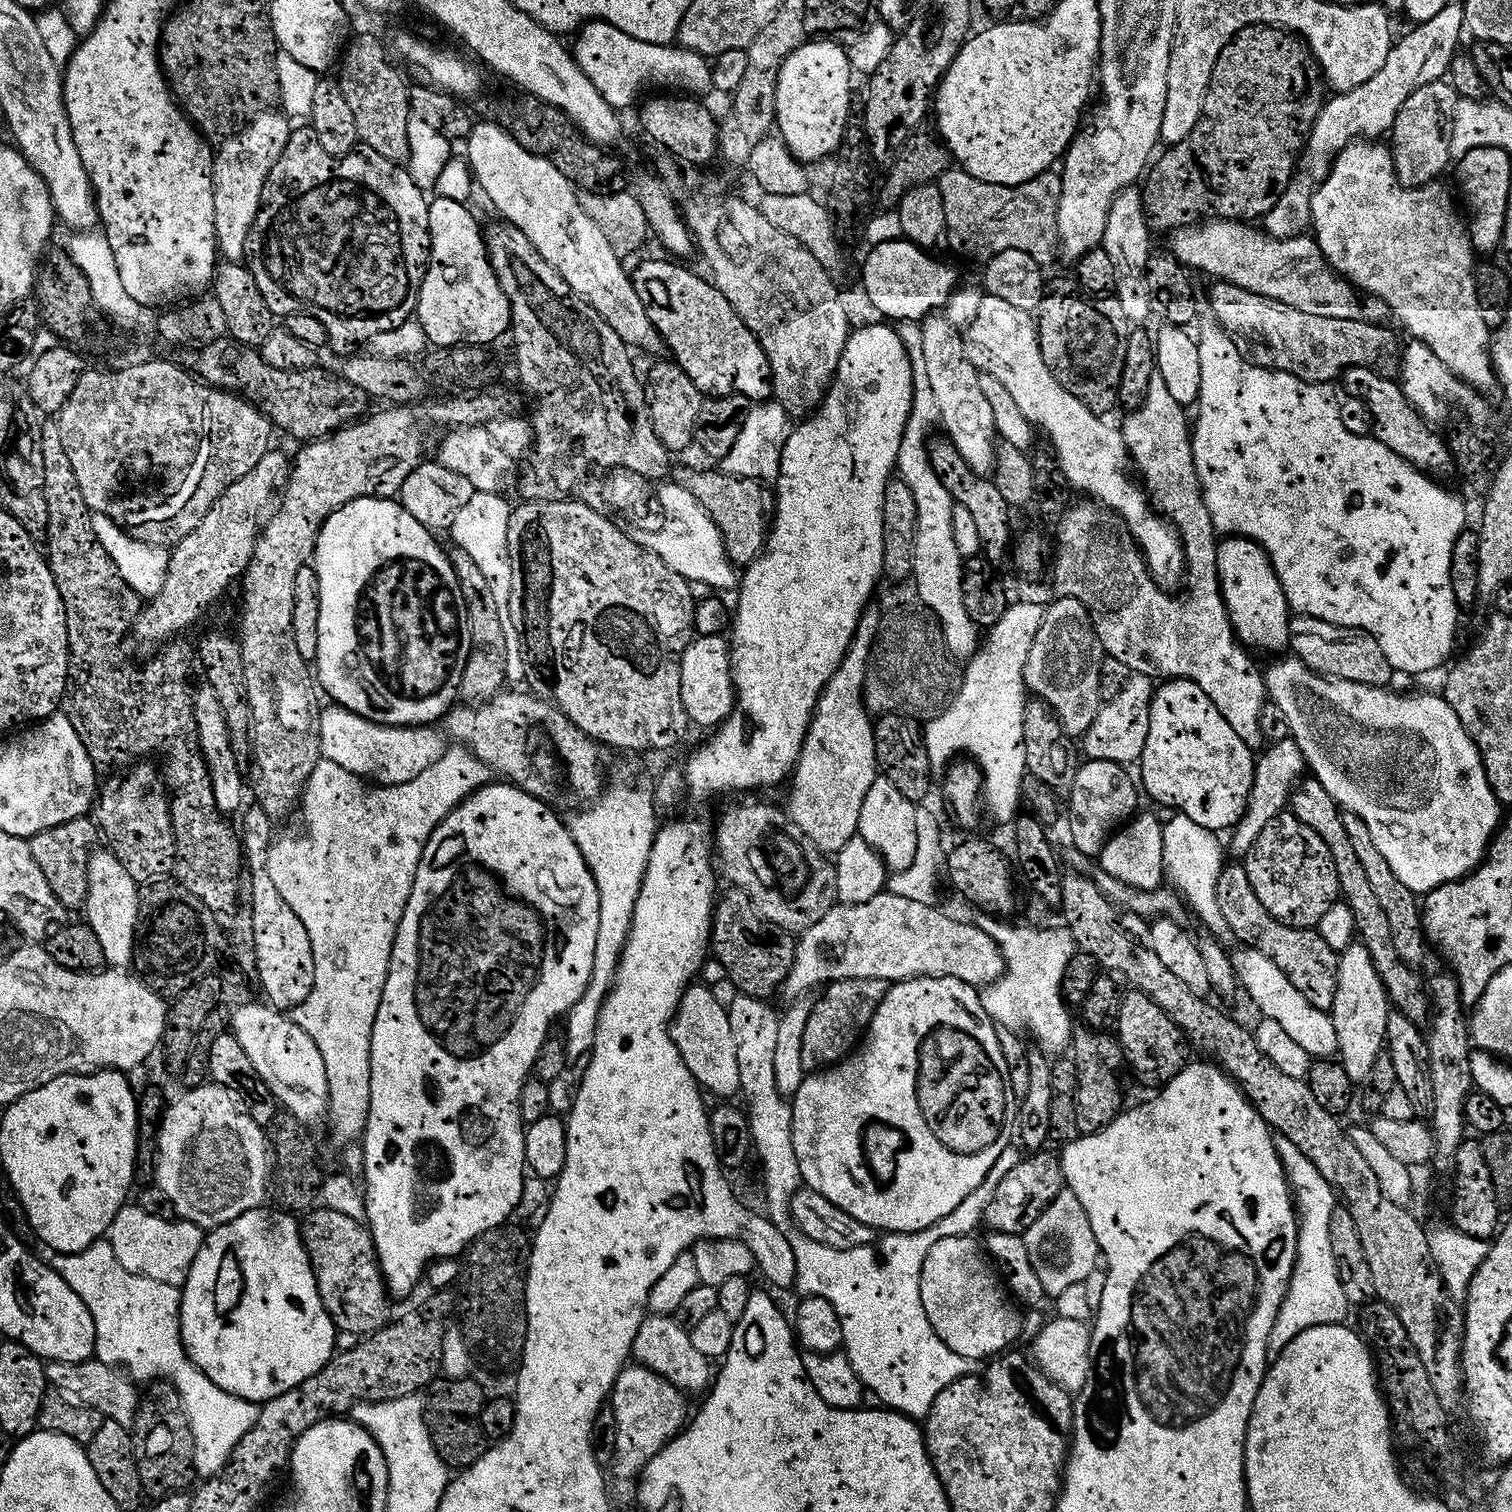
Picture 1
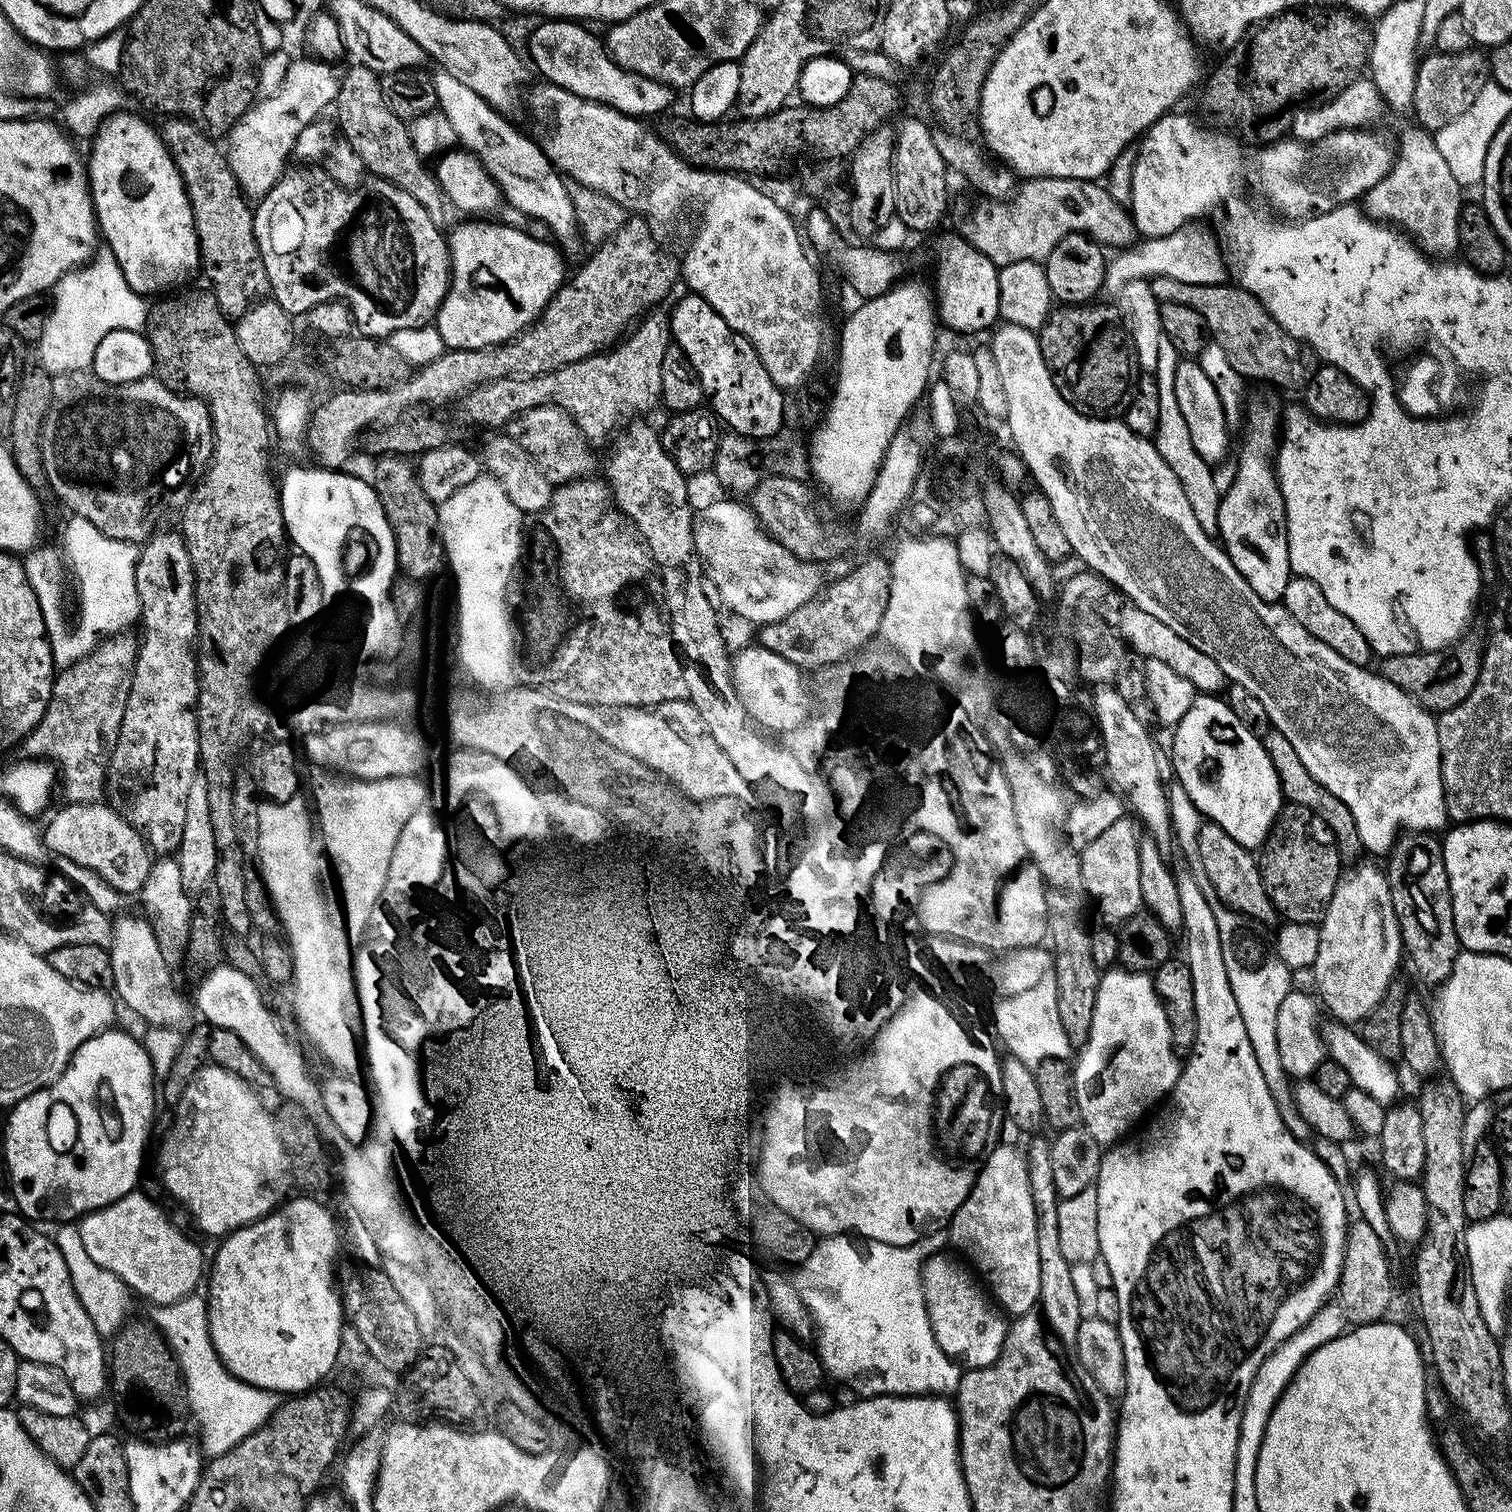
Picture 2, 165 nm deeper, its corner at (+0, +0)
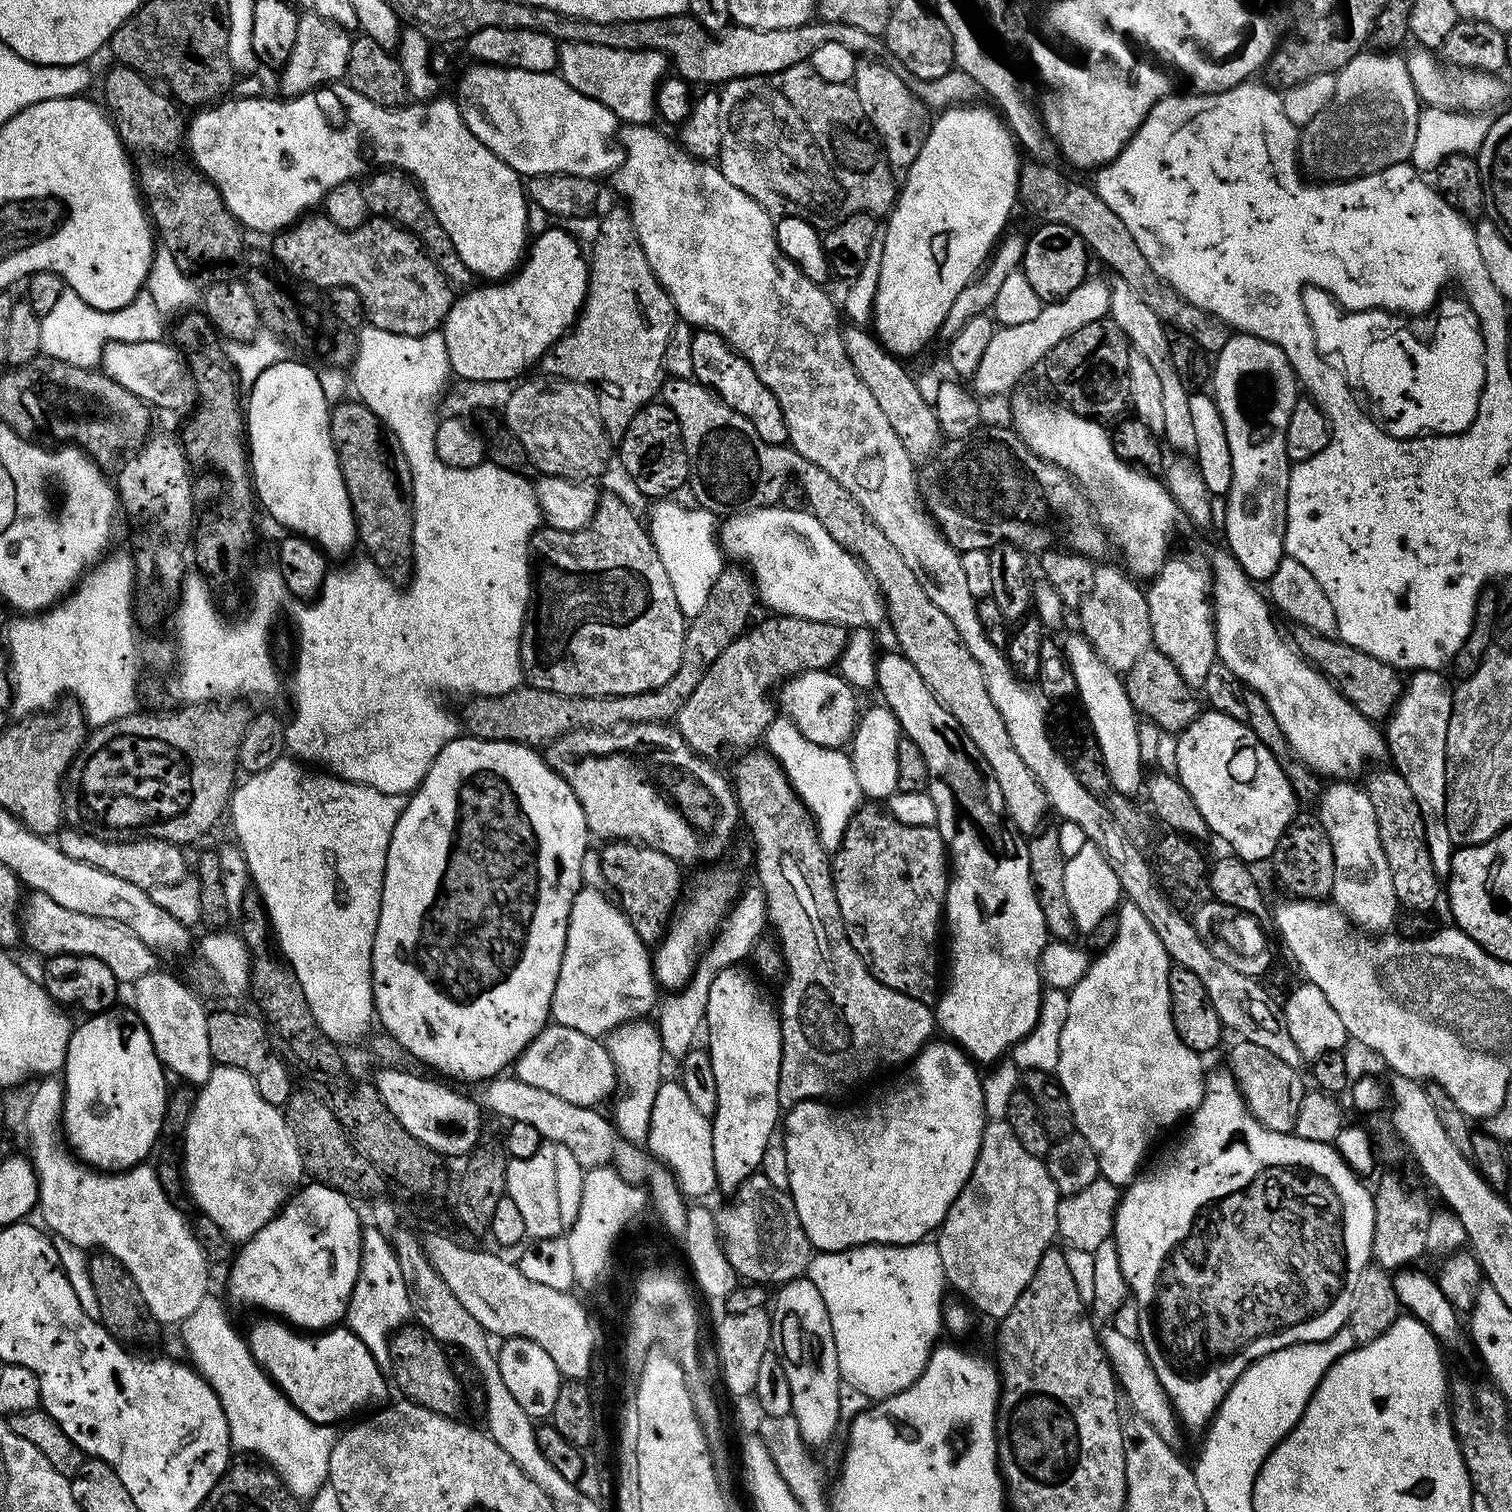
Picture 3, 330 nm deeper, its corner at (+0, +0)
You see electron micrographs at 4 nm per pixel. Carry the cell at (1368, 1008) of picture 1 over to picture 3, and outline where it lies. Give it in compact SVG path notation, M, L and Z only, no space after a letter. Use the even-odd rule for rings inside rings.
M1348 782L1329 783L1332 785L1327 785L1318 797L1318 815L1334 850L1334 890L1330 900L1357 929L1384 934L1397 923L1398 905L1390 866L1386 866L1386 854L1378 838L1376 808L1361 785L1359 788L1344 783Z

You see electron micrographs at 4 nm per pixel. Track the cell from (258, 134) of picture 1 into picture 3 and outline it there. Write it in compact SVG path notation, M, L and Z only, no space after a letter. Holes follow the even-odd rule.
M304 12L298 19L298 30L294 34L294 46L290 50L290 58L278 72L283 95L302 96L314 88L343 81L352 42L353 37L345 29L331 24L318 14Z

